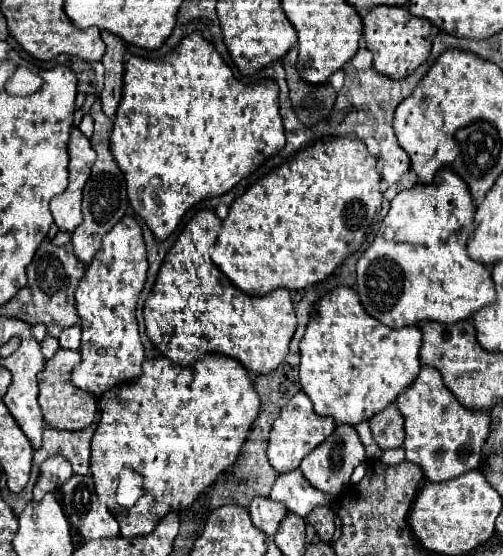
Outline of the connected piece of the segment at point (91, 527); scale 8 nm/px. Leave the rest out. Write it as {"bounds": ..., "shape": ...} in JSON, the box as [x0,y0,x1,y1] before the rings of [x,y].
{"bounds":[61,475,119,539],"shape":[[[73,475],[61,487],[63,511],[85,539],[117,537],[119,525],[105,505],[99,503],[91,475]]]}

